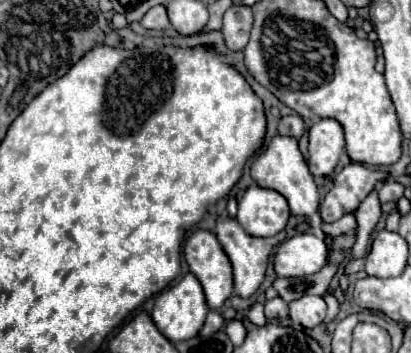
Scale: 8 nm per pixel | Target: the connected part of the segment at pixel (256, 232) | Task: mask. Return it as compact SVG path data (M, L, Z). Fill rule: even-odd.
M251 186L239 200L237 222L249 236L275 236L287 226L287 220L287 200L275 190Z

